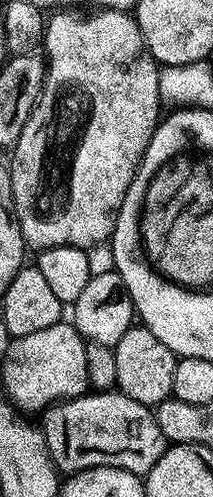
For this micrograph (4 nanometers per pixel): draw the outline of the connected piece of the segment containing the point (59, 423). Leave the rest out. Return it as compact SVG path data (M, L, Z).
M89 392L78 398L57 401L43 411L42 429L48 445L48 454L52 457L57 471L71 476L82 470L93 470L99 466L122 468L131 474L147 475L154 464L164 455L166 443L162 428L158 428L155 413L149 407L130 400L130 396L119 392Z

